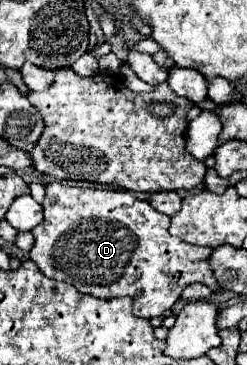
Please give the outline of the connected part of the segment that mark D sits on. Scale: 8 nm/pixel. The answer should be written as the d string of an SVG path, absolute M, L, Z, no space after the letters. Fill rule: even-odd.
M51 182L45 186L43 198L45 220L35 226L33 236L35 244L29 252L29 258L39 266L39 270L53 280L69 282L79 292L95 296L95 298L117 298L117 296L131 296L135 298L135 314L141 318L163 316L169 312L175 302L181 298L185 286L193 282L207 284L209 288L217 290L219 284L207 264L211 248L191 246L179 242L179 238L169 234L169 216L159 214L149 202L139 200L133 192L127 190L97 190L97 188L73 188L61 182Z

